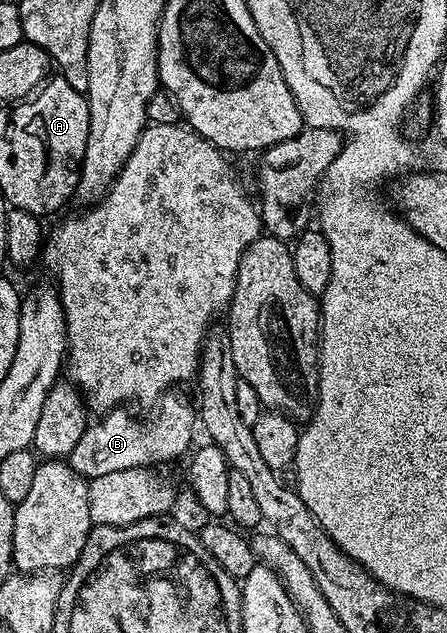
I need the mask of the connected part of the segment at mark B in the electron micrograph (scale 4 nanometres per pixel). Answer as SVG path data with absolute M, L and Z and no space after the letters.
M172 389L159 400L154 408L155 416L142 423L130 415L130 410L116 409L102 416L100 423L92 422L70 453L69 462L73 470L90 481L105 477L105 473L117 473L121 469L134 467L154 468L155 463L167 463L178 455L186 456L192 450L191 438L197 431L197 411L182 395L182 390Z

